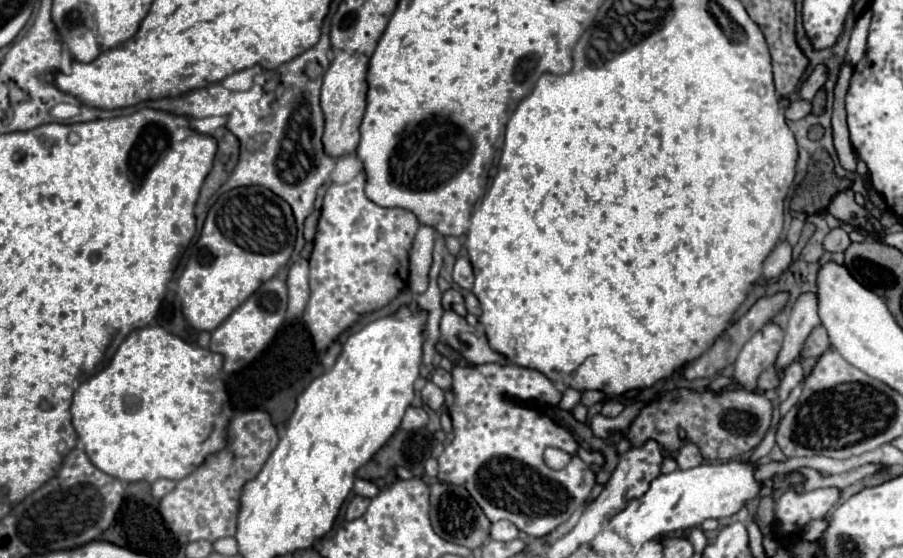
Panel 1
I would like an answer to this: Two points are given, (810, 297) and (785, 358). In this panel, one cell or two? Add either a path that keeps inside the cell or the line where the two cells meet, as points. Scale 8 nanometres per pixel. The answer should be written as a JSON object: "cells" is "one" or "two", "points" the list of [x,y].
{"cells":"one","points":[[804,330]]}

